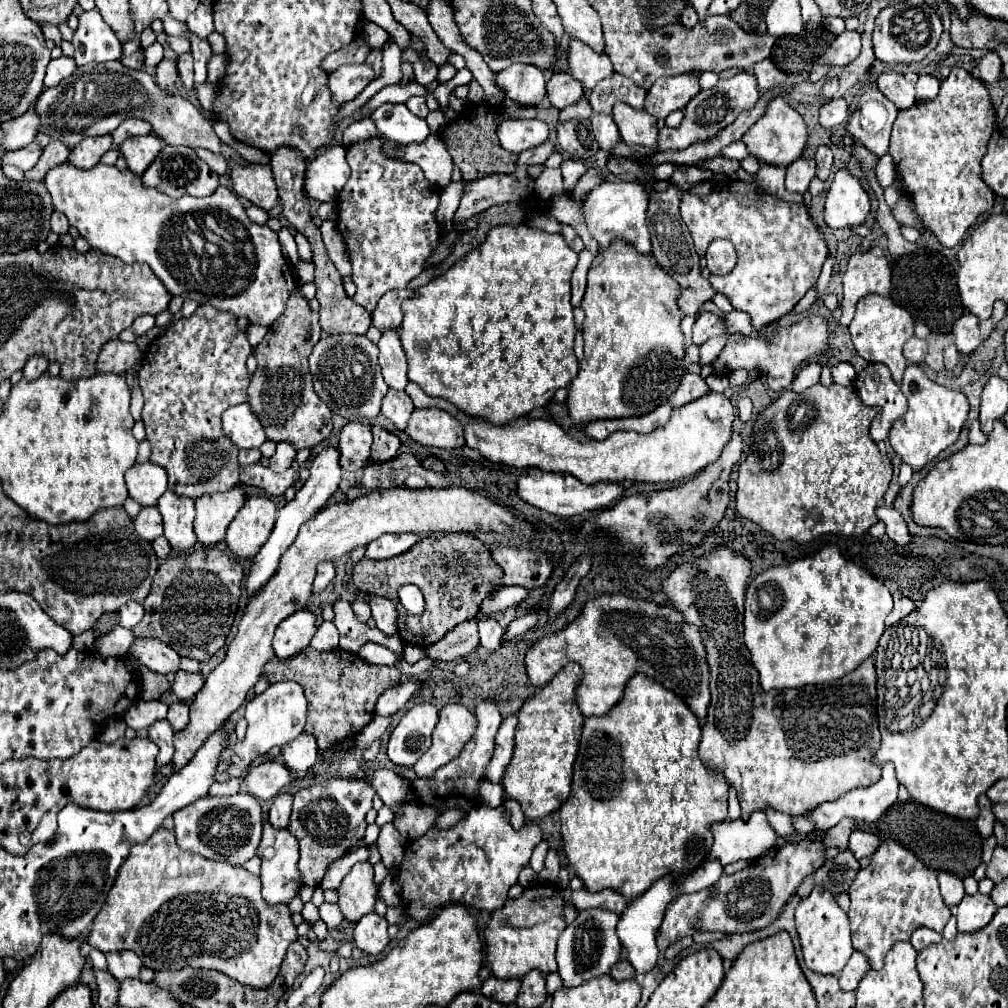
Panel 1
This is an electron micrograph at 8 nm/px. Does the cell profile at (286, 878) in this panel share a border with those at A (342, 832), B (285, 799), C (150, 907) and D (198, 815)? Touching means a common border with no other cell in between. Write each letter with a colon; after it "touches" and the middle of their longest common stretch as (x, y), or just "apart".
A: touches (299, 853)
B: touches (272, 824)
C: touches (264, 898)
D: touches (260, 836)

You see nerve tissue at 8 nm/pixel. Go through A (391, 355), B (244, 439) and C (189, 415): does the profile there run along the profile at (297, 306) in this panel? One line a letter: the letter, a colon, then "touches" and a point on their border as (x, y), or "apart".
A: apart
B: touches (258, 419)
C: touches (247, 388)

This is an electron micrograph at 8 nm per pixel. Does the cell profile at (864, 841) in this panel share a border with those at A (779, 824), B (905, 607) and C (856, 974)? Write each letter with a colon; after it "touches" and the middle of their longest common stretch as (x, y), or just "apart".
A: apart
B: apart
C: apart

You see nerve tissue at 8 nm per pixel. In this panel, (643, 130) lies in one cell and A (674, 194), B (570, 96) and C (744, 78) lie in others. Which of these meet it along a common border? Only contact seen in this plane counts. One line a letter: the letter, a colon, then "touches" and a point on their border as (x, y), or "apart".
A: apart
B: apart
C: touches (657, 140)

